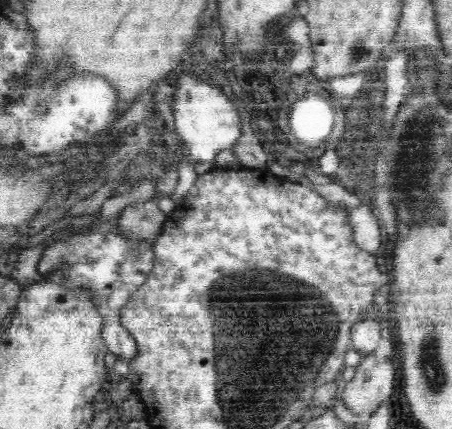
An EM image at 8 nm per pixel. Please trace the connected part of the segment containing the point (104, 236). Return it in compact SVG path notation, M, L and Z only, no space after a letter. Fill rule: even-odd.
M116 222L92 226L92 234L88 234L90 230L84 228L84 236L74 236L64 244L56 242L42 254L38 270L42 276L62 271L62 284L67 290L86 291L86 294L90 294L95 310L102 315L102 332L99 333L102 342L106 343L112 354L130 363L138 347L130 331L121 325L121 308L129 302L130 295L145 283L149 272L152 272L154 251L153 245L145 240L137 245L133 240L116 238L112 232L114 226Z

